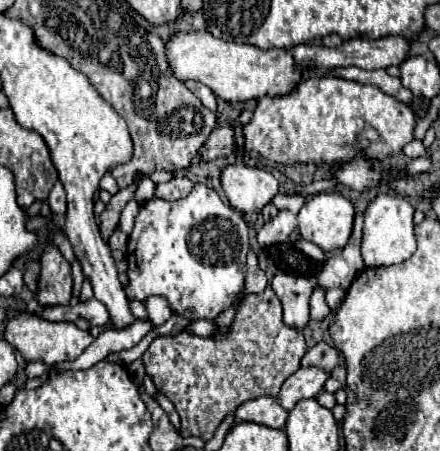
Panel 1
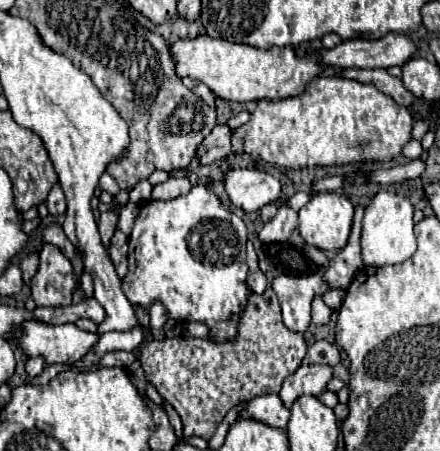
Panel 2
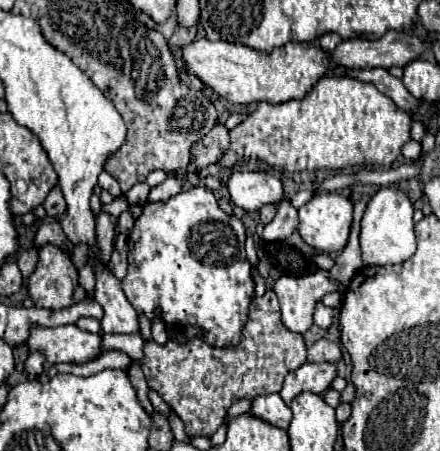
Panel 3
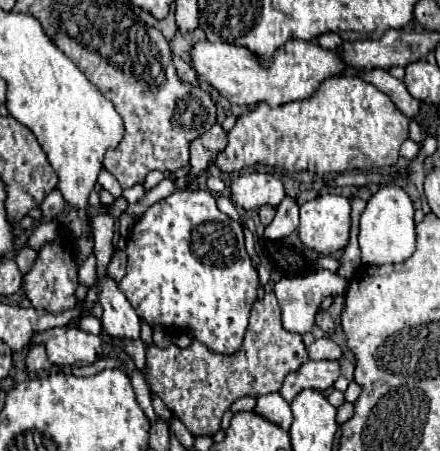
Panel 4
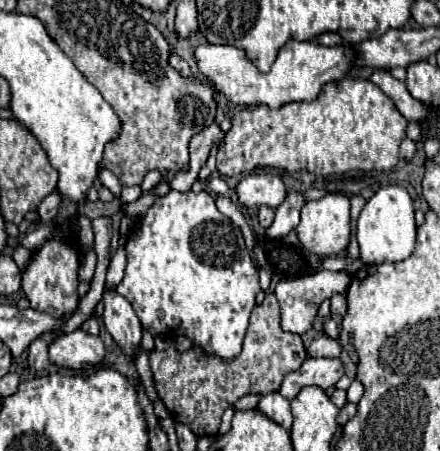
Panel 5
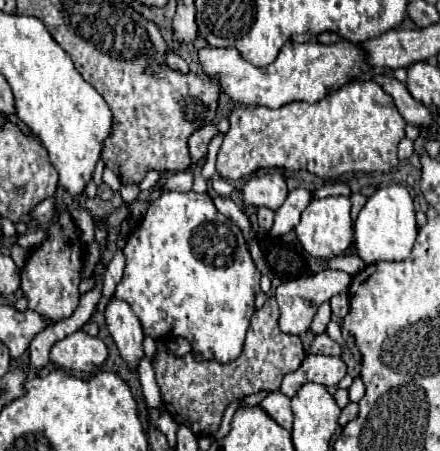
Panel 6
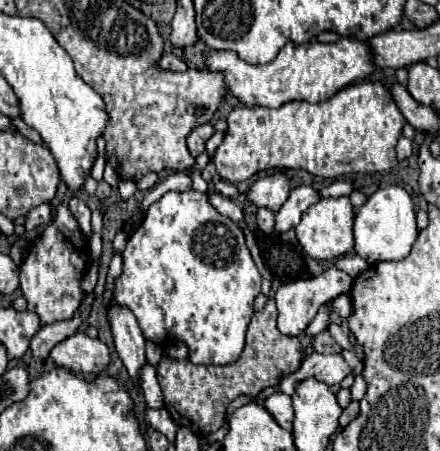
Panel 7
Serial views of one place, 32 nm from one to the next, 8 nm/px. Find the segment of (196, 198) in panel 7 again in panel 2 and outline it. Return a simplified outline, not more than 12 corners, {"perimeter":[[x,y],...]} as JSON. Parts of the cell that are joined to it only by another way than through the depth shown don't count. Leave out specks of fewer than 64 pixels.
{"perimeter":[[206,186],[140,206],[122,290],[238,336],[246,226]]}

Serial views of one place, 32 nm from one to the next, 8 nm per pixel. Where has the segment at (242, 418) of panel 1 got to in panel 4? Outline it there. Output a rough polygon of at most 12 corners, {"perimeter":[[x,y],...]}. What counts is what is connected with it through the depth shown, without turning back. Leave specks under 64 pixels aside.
{"perimeter":[[278,394],[258,396],[260,416],[288,430],[290,404]]}

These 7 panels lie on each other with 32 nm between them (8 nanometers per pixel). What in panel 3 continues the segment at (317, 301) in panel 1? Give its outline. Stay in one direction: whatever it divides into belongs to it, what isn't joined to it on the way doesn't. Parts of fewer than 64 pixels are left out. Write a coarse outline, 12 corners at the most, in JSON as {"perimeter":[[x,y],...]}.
{"perimeter":[[316,304],[314,322],[328,330],[332,326],[332,308]]}

